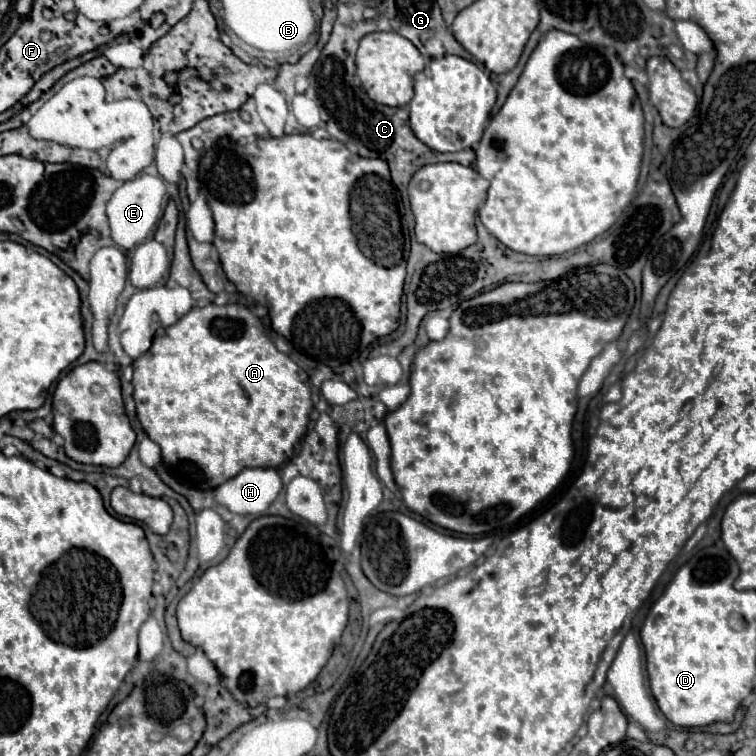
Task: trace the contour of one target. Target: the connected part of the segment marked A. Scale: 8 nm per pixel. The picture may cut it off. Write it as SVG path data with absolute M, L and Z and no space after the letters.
M207 304L207 306L195 306L195 308L191 308L191 312L185 314L179 322L175 322L169 328L159 330L157 336L153 338L153 346L143 356L139 356L133 362L132 366L133 400L135 400L135 406L137 406L139 422L145 428L147 436L155 444L159 444L161 456L163 456L163 462L165 462L169 474L175 476L181 484L185 484L189 488L213 490L215 486L219 486L219 484L227 482L229 478L233 478L235 474L239 474L243 468L279 468L281 464L285 464L287 460L291 460L295 444L307 432L309 412L313 408L309 382L301 380L301 376L299 376L301 368L287 354L281 354L275 348L275 344L263 334L259 318L251 310L247 310L245 306L239 306L239 304L225 304L225 306Z

